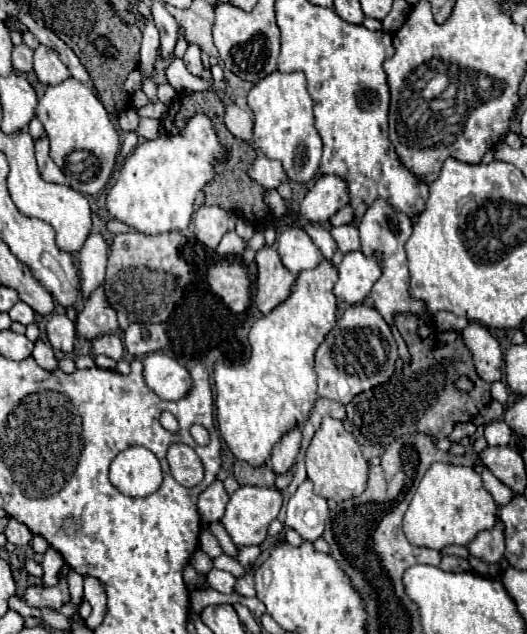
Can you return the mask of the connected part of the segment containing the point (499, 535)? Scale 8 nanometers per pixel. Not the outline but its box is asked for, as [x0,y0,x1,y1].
[468,520,504,562]

